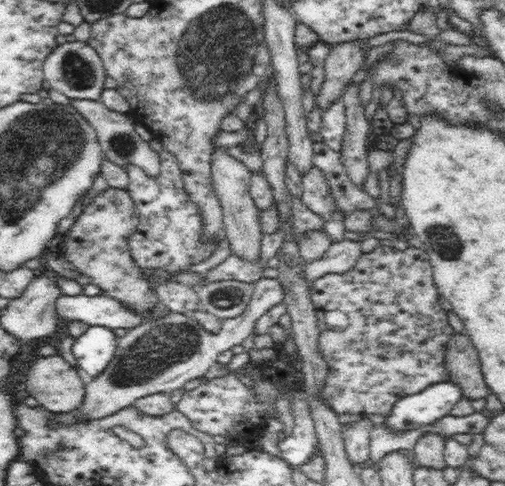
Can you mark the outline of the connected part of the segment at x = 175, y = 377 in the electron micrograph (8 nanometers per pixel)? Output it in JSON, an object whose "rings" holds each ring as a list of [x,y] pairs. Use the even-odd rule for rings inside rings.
{"rings":[[[262,277],[253,284],[253,287],[254,293],[245,311],[237,317],[224,319],[222,328],[218,332],[209,333],[192,314],[170,312],[160,318],[144,320],[141,325],[127,331],[123,337],[118,337],[115,355],[109,366],[99,376],[94,377],[93,381],[85,385],[83,403],[73,411],[55,414],[55,417],[51,419],[53,424],[64,426],[78,422],[81,418],[83,420],[94,420],[107,417],[120,409],[133,406],[135,400],[146,395],[159,392],[171,394],[175,389],[183,387],[187,381],[203,377],[211,365],[218,361],[219,353],[230,350],[234,345],[242,345],[245,338],[250,337],[253,333],[257,319],[272,307],[281,304],[283,297],[285,297],[285,290],[283,290],[283,286],[279,284],[277,278]]]}

